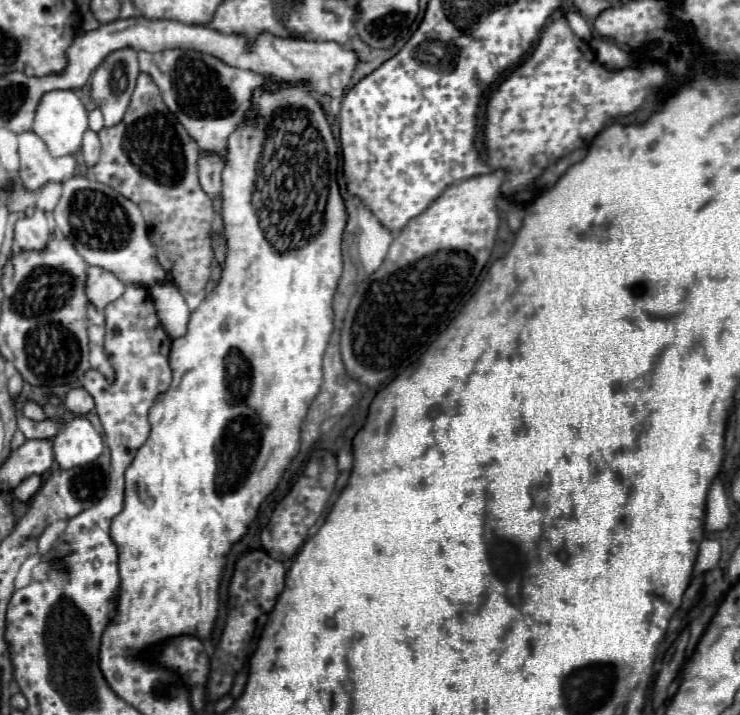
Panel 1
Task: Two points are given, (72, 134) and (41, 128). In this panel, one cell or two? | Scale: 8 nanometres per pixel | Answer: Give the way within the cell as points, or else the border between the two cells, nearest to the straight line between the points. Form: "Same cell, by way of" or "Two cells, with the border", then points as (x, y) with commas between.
Same cell, by way of (66, 128)

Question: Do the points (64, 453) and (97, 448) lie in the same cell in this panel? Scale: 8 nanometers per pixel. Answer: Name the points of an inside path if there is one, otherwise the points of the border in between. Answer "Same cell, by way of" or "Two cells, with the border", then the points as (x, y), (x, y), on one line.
Same cell, by way of (78, 457)

